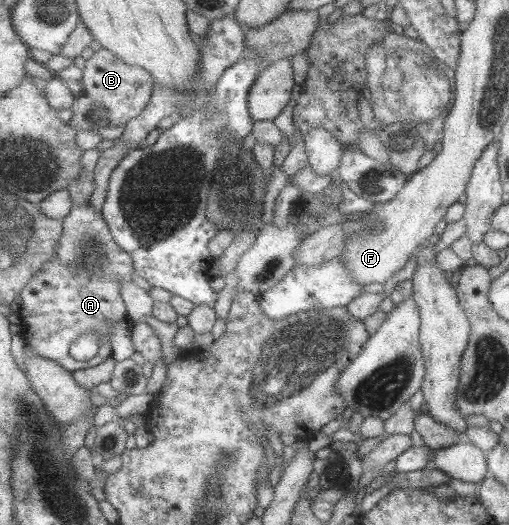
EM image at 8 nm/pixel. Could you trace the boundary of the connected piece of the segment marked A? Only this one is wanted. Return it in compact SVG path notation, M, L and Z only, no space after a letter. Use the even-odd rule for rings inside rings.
M91 201L86 205L75 205L71 214L63 219L64 231L60 238L59 249L57 249L57 259L53 259L44 266L43 271L31 283L28 283L21 295L22 303L19 310L21 328L23 332L23 348L30 347L32 354L54 360L60 363L70 372L97 367L104 361L112 357L112 333L114 325L120 318L128 321L128 305L120 291L121 283L124 280L132 279L134 273L134 260L132 256L114 241L110 233L109 225L104 221L103 213L98 213L91 205ZM84 333L96 333L100 341L100 352L92 362L80 362L71 356L72 343Z

